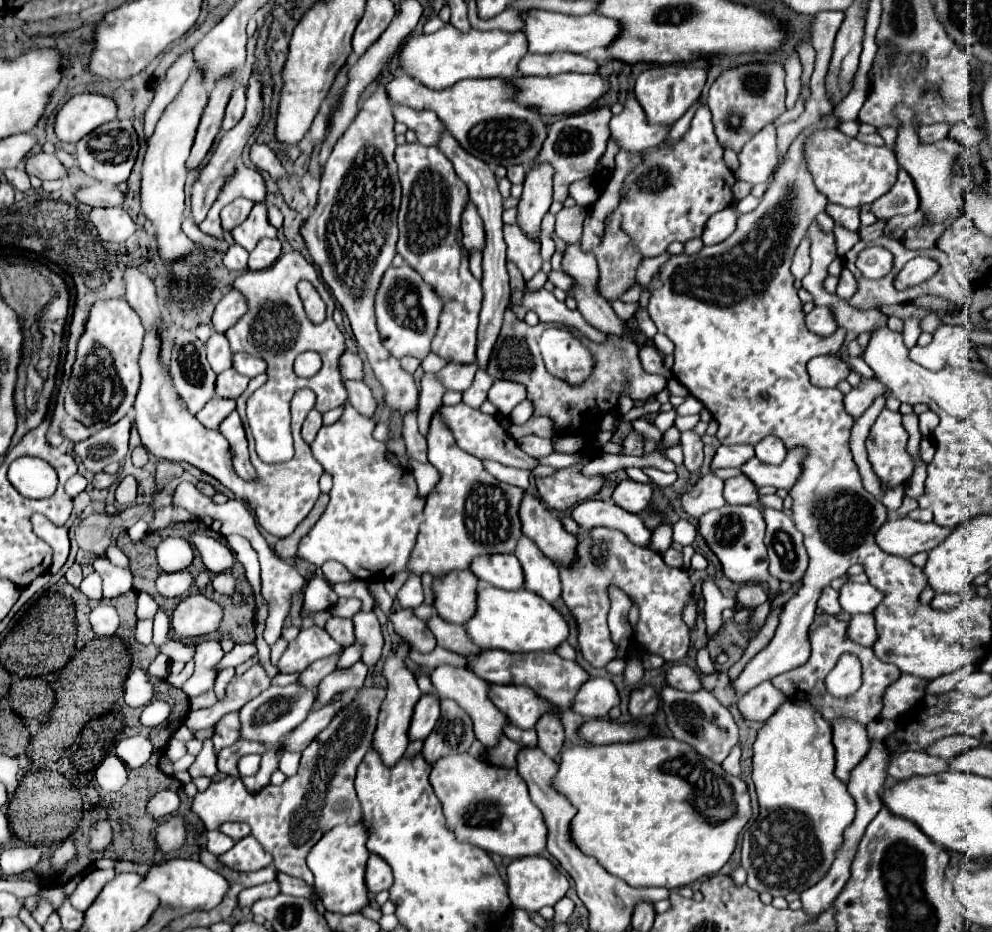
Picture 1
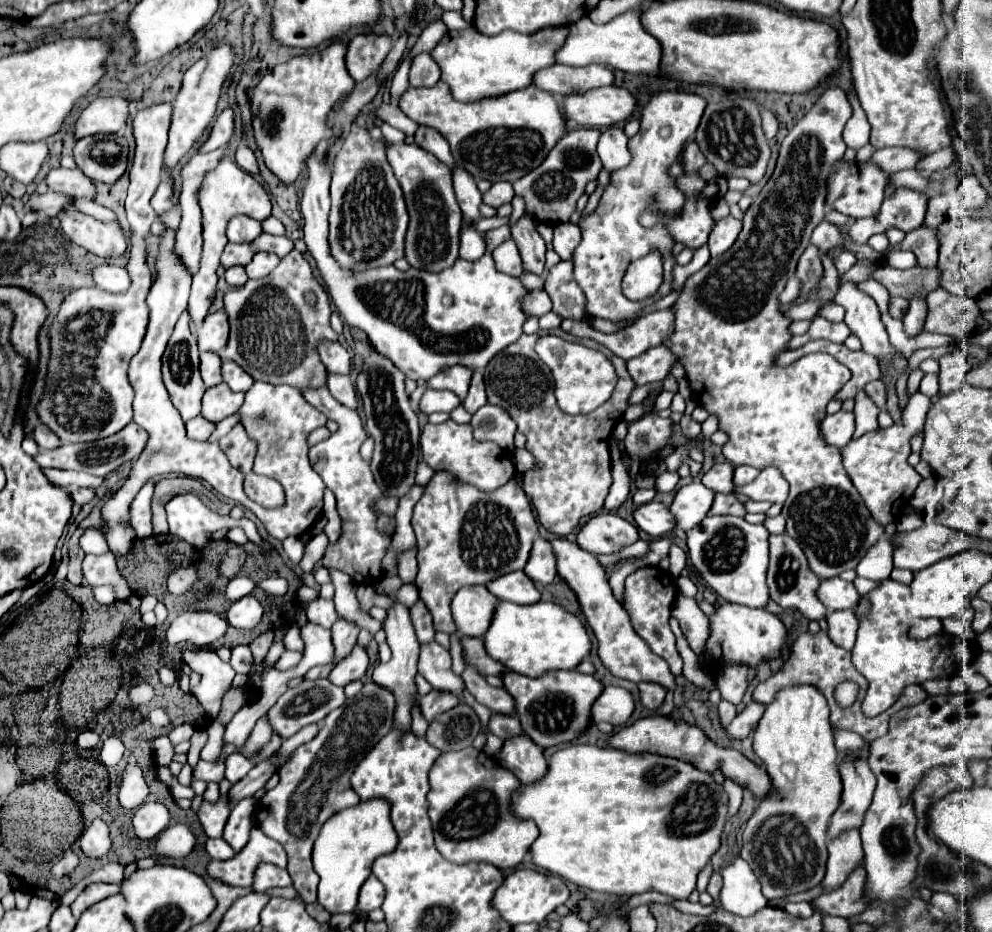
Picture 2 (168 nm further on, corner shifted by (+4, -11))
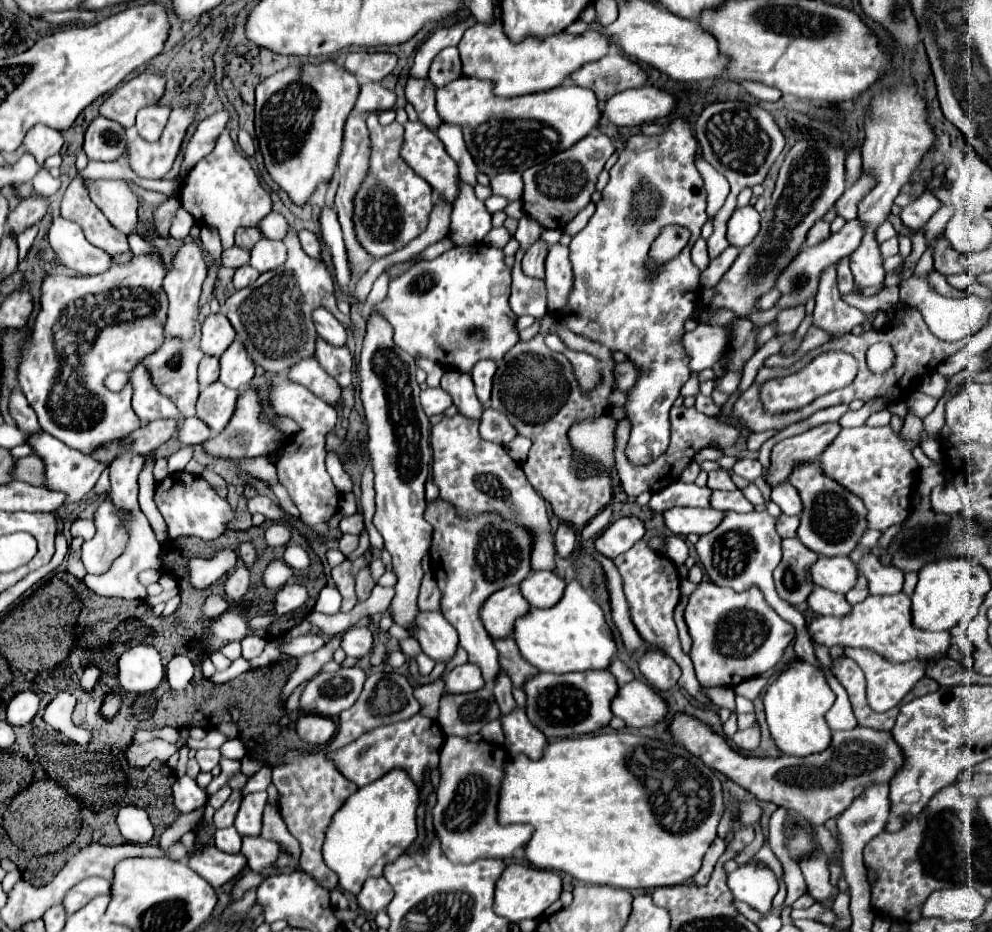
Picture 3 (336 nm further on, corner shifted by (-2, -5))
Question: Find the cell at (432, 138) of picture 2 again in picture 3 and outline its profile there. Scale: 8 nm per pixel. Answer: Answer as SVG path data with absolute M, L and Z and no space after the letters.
M410 77L408 85L406 85L406 99L414 105L418 119L430 131L436 131L438 125L442 125L442 119L434 107L434 89L436 87L432 85L430 79L412 79Z

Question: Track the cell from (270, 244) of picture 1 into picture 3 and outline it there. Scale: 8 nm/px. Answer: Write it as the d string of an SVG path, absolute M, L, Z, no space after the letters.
M262 239L254 249L250 257L250 265L258 269L260 273L272 271L280 267L286 259L286 245L282 241L272 241L272 239Z

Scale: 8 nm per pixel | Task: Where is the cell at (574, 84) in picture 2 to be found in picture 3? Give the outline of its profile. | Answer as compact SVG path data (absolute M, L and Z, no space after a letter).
M612 51L600 61L576 69L570 81L578 87L592 89L600 101L606 101L624 89L642 87L646 83L646 73L626 55Z

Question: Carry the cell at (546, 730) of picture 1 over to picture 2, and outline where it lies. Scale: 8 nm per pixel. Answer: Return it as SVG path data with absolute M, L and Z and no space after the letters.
M550 671L538 679L520 673L504 673L504 687L516 701L516 715L522 731L540 747L552 747L578 739L592 723L592 703L604 691L604 683L580 671Z

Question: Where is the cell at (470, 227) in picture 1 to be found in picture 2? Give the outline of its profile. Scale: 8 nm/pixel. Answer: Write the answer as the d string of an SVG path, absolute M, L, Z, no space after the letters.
M454 167L452 169L452 179L454 179L454 191L460 203L460 209L464 213L466 223L474 223L480 217L480 203L482 203L482 193L476 187L474 177L464 169L464 167Z

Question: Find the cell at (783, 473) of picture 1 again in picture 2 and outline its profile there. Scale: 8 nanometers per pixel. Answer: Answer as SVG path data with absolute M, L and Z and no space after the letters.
M738 465L738 467L734 467L734 485L746 485L746 483L754 481L756 475L758 475L758 471L754 467Z

